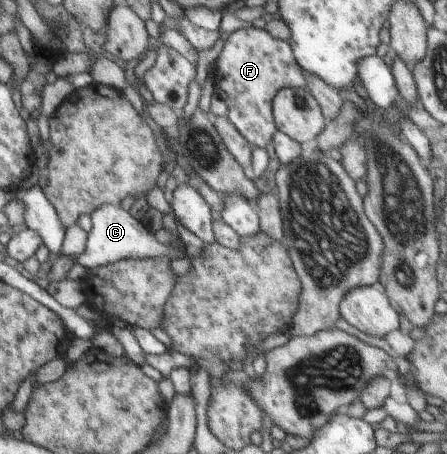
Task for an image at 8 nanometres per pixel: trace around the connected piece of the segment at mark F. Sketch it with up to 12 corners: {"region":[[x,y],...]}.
{"region":[[238,28],[214,63],[227,118],[258,148],[271,100],[305,88],[286,41]]}

